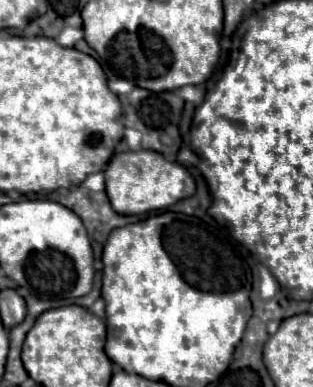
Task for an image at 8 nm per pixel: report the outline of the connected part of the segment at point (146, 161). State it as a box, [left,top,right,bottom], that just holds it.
[104,151,196,215]

